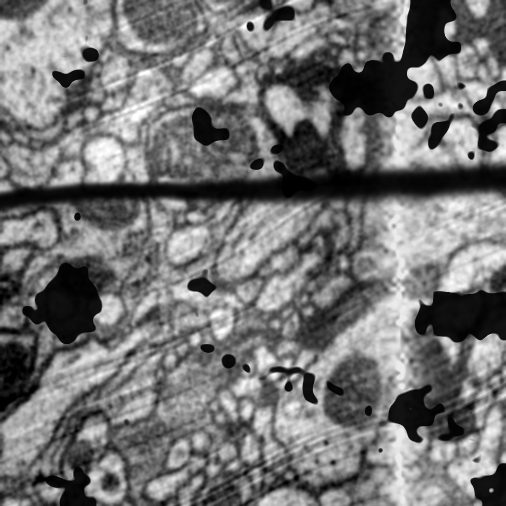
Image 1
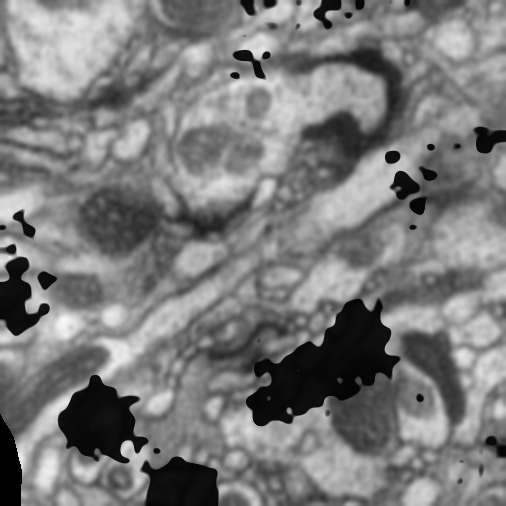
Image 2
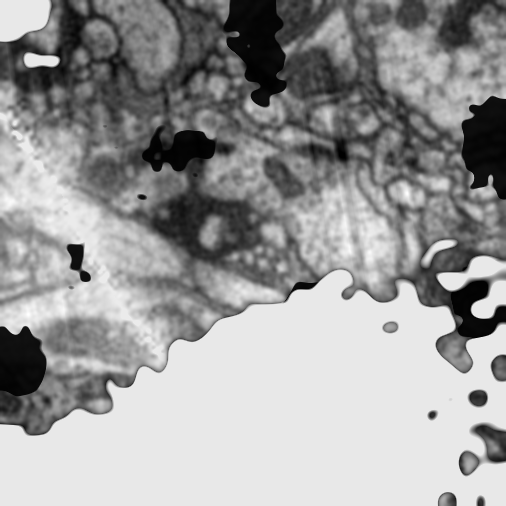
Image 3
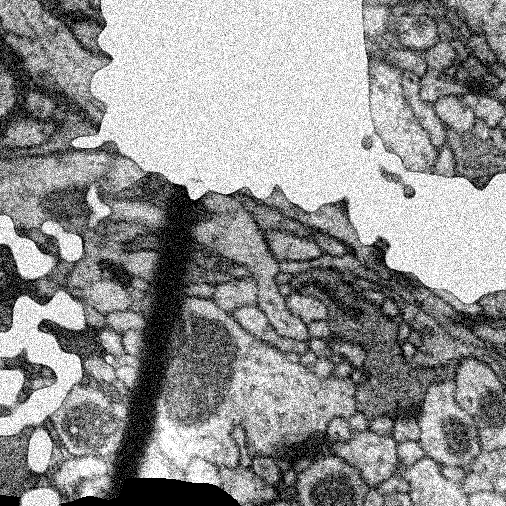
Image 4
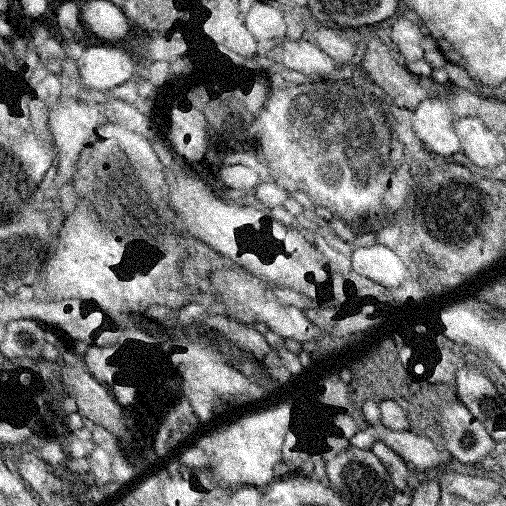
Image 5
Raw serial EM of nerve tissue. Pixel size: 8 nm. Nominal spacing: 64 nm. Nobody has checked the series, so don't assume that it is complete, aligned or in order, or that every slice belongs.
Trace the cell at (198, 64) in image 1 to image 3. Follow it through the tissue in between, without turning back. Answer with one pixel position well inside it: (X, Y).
(363, 119)

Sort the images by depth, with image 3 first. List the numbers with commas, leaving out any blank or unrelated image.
3, 4, 2, 5, 1

